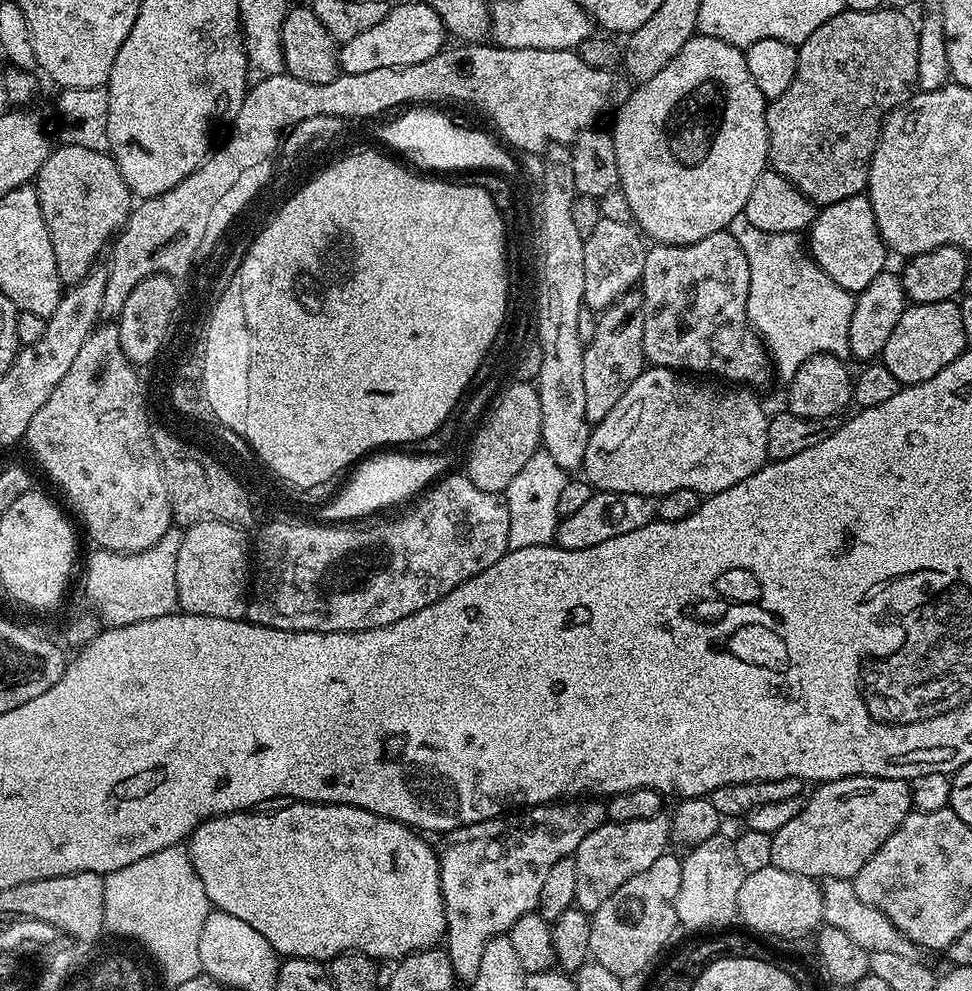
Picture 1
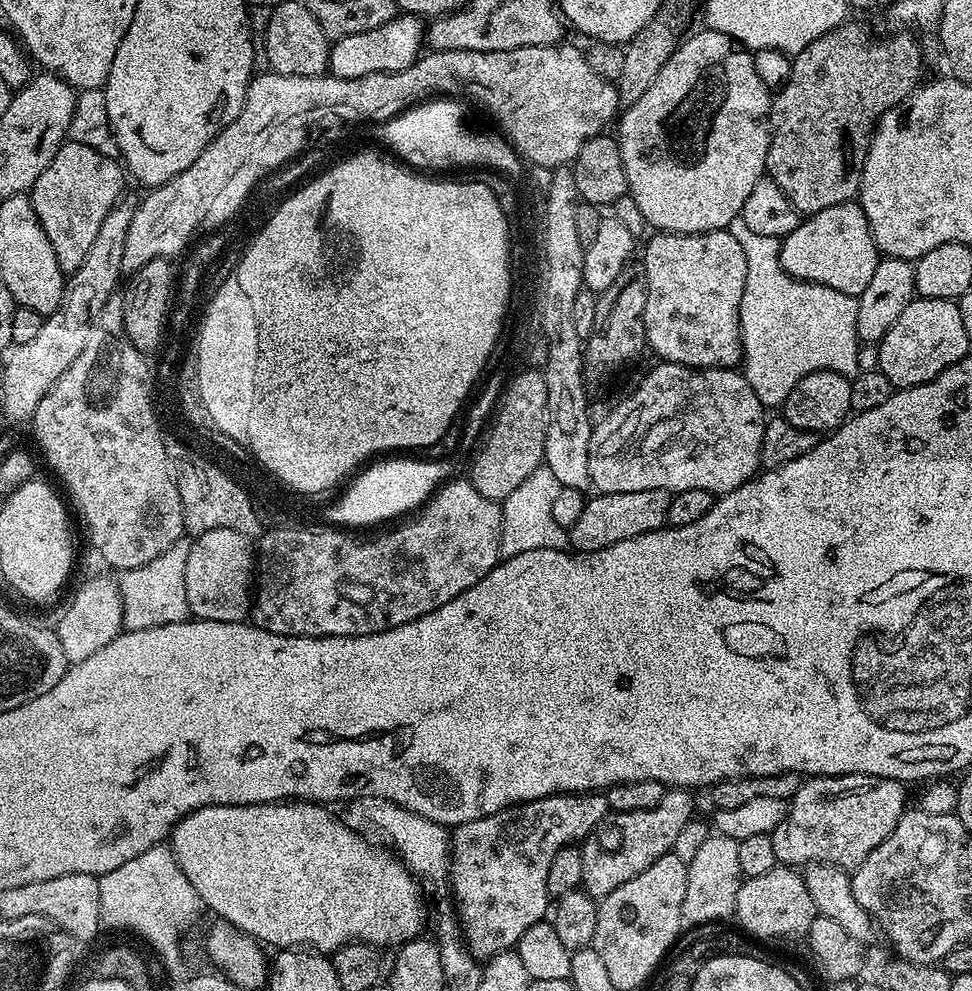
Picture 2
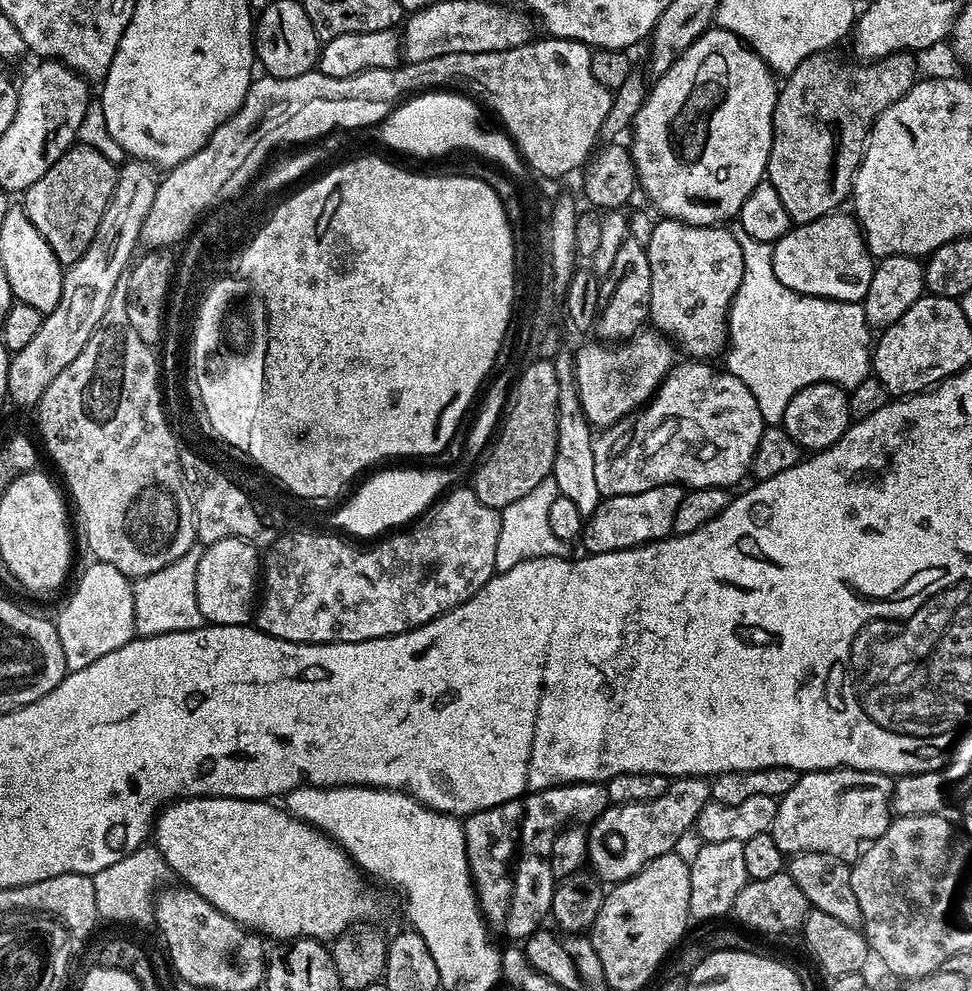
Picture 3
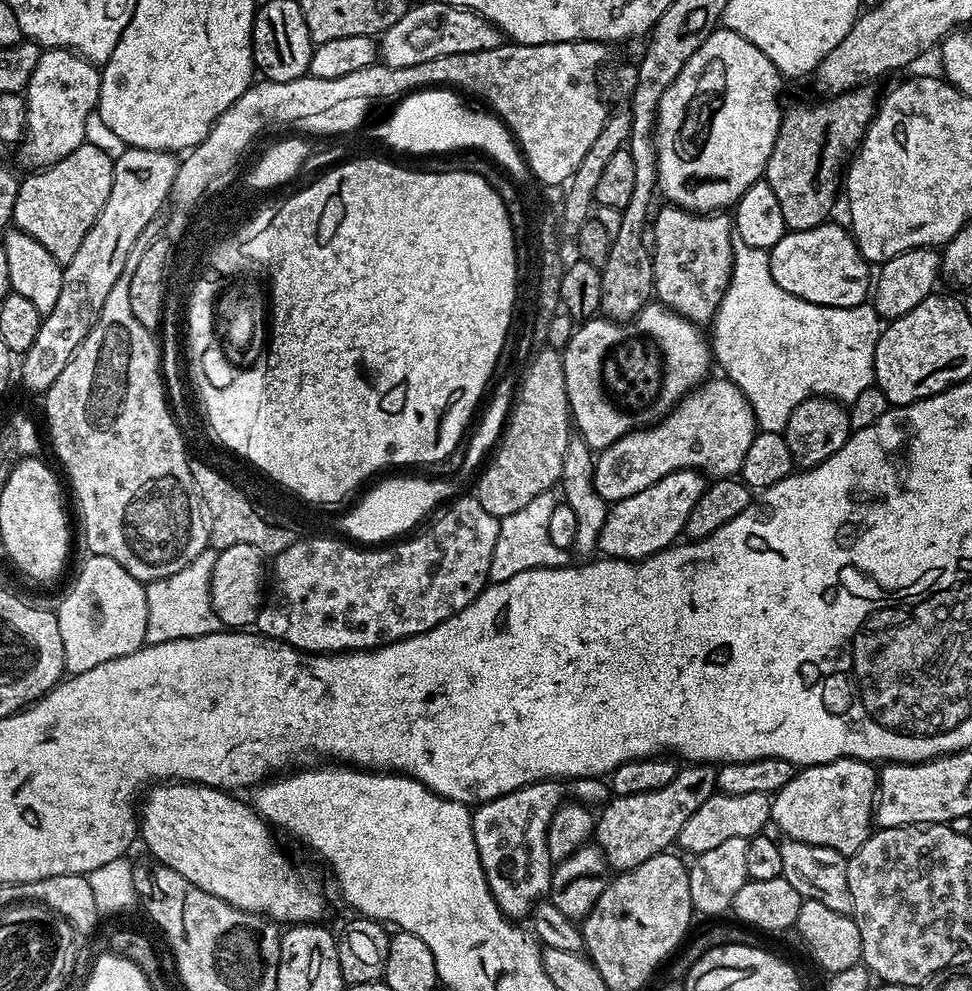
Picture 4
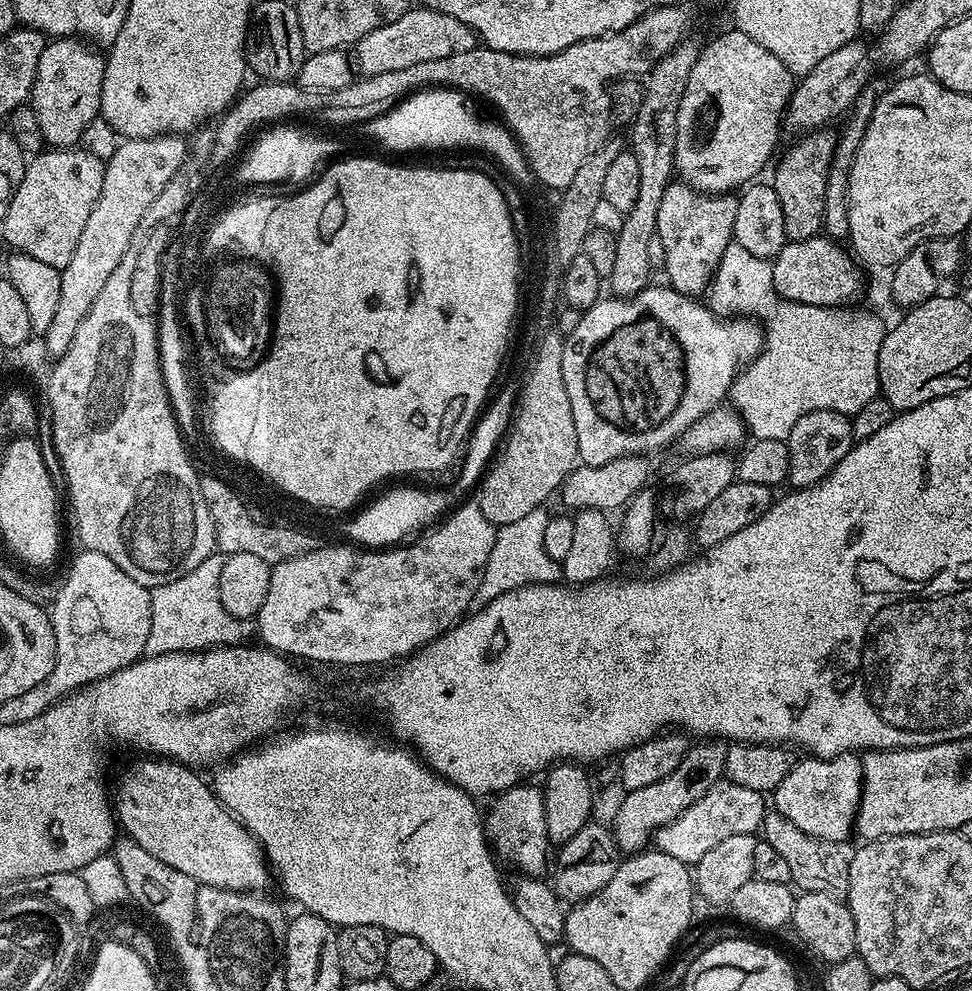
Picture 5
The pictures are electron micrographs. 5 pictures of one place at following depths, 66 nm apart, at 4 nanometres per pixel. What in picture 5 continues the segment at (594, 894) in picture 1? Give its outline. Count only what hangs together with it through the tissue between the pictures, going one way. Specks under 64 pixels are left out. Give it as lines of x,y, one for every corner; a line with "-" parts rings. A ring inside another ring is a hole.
708,738
703,742
696,742
689,747
688,752
678,762
678,767
671,774
666,774
662,782
653,782
650,786
642,786
642,790
624,792
624,801
616,808
616,821
610,824
613,839
617,849
624,854
635,854
649,847
650,841
660,829
664,828
678,814
682,814
698,798
710,790
724,775
726,766
727,747
719,739

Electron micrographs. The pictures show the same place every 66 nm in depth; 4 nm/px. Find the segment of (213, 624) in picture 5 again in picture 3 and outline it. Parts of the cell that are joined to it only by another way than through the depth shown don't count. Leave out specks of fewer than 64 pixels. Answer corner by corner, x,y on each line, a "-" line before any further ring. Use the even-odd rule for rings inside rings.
193,546
186,554
182,554
182,558
170,562
170,566
162,566
162,570
141,576
132,584
137,637
194,630
205,623
195,593
195,575
198,574
201,553
199,547

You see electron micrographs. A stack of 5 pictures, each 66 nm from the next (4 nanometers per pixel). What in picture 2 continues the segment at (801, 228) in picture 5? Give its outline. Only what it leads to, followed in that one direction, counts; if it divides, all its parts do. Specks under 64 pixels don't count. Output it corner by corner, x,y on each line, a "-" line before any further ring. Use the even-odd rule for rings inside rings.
845,22
836,28
832,28
826,34
822,34
822,38
814,38
814,42
810,42
810,46
806,46
806,50
795,53
793,60
796,61
792,64
792,73
789,74
788,81
784,84
784,89
778,94
775,93
772,107
768,113
766,176
767,179
775,182
778,190
782,190
782,194
786,194
786,198
790,198
792,205
801,214
811,214
818,210
826,210
826,206
847,204
859,193
862,170
866,162
868,147
872,141
872,134
876,131
877,120
880,119
882,114
886,114
894,106
898,106
911,92
915,92
922,80
922,77
920,77
920,67
923,66
924,60
920,57
919,42
912,37
915,35
900,30
895,33
897,36
884,36
879,40
878,37
871,36
862,25
852,23

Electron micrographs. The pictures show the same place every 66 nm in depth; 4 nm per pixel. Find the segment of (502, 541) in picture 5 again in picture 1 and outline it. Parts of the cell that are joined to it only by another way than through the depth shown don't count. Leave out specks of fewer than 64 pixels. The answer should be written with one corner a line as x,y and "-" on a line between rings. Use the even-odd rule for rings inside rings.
538,450
522,466
522,470
518,470
514,482
510,482
510,486
502,493
510,510
509,549
551,545
555,541
556,526
562,519
558,514
558,497
562,495
562,486
566,486
569,479
569,473
560,468
558,462
554,462
554,458
543,450

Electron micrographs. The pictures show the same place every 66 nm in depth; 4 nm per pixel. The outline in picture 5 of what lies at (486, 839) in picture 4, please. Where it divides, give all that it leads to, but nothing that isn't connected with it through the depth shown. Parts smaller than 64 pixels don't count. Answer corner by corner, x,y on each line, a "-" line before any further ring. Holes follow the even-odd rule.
521,782
507,792
499,793
491,801
492,809
486,812
486,836
497,857
509,856
518,867
524,868
525,877
540,878
545,875
550,864
550,845
546,834
543,791
539,787
531,788
530,785

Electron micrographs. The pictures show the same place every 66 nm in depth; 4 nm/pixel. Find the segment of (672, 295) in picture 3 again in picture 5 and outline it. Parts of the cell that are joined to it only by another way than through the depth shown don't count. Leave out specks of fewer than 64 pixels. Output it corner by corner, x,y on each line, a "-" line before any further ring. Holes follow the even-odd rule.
673,182
666,186
666,194
662,194
662,202
658,206
658,222
656,223
656,239
660,241
660,254
662,257
662,265
664,264
664,272
668,275
666,280
667,287
672,288
676,292
681,292
683,296
691,298
700,298
708,291
708,286
712,282
712,275
718,270
718,266
722,262
722,254
726,254
726,246
734,243
732,235
734,234
734,217
738,214
738,199
732,194
709,194
706,192
695,192
691,186
683,182

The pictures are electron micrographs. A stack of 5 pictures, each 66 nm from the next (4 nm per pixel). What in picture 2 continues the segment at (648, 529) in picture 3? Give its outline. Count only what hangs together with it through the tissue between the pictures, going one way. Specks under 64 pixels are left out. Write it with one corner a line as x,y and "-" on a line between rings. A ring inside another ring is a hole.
638,490
637,492
601,492
585,499
584,509
574,526
567,529
569,545
578,552
593,552
614,542
626,542
638,534
656,532
668,524
668,511
673,493
666,490

